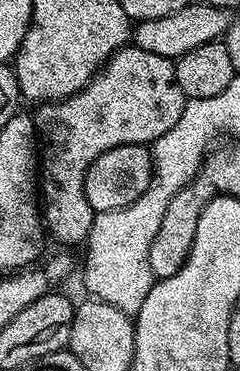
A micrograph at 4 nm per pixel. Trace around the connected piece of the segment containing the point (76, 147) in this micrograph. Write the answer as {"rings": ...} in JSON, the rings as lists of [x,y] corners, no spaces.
{"rings":[[[130,43],[110,55],[87,87],[62,101],[46,101],[36,106],[43,224],[48,236],[61,244],[58,246],[80,246],[91,231],[95,214],[85,194],[85,176],[91,163],[115,147],[157,141],[175,127],[186,100],[175,79],[174,62]]]}

